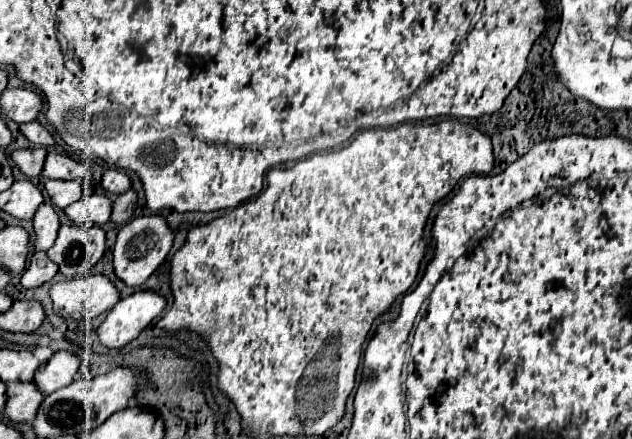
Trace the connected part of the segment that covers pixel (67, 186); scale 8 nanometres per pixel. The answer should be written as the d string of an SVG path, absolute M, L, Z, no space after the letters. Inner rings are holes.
M46 181L46 191L52 197L52 205L66 209L70 203L78 201L90 185L90 181Z

